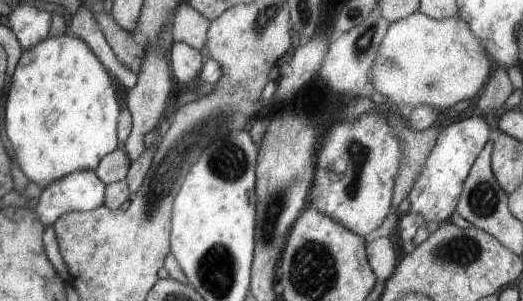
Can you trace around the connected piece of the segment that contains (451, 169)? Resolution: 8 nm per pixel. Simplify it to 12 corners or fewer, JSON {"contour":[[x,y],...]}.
{"contour":[[481,116],[442,128],[408,212],[443,223],[491,134]]}

